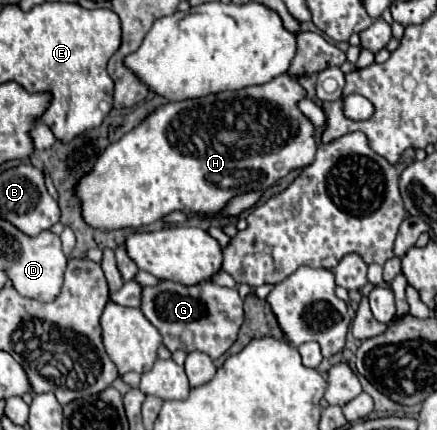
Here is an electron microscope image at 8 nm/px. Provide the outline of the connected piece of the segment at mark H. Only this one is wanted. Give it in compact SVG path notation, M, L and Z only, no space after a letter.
M281 74L261 86L163 104L133 132L109 144L93 170L75 184L73 194L81 200L83 220L97 230L139 228L175 210L185 214L219 212L237 194L271 188L293 168L305 168L315 158L315 126L297 110L301 98L305 98L305 90L299 82Z

